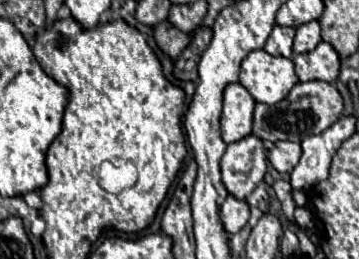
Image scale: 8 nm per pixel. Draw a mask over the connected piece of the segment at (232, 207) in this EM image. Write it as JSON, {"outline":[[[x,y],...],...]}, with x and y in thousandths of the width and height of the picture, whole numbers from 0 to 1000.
{"outline":[[[635,753],[618,807],[613,807],[613,830],[618,830],[618,861],[624,861],[630,892],[663,900],[696,838],[696,807],[691,807],[685,776],[669,776],[652,753]]]}

